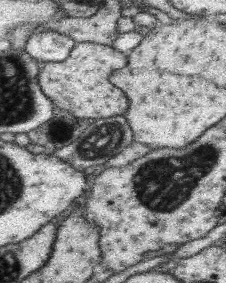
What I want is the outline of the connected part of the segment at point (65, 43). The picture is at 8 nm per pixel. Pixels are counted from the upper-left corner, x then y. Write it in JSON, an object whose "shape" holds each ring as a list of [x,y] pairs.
{"shape":[[[60,31],[34,33],[28,39],[26,50],[40,62],[62,62],[71,55],[77,42]]]}

